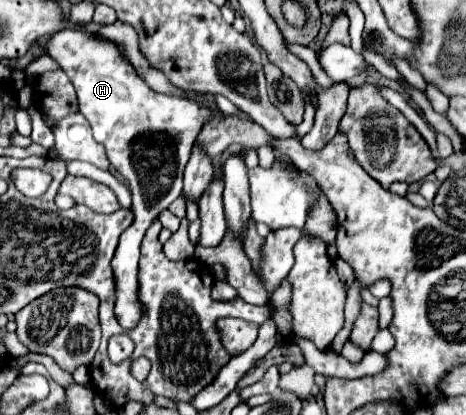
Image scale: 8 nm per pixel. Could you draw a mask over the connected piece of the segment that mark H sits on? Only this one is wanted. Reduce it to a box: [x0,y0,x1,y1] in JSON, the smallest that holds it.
[45,29,209,329]

